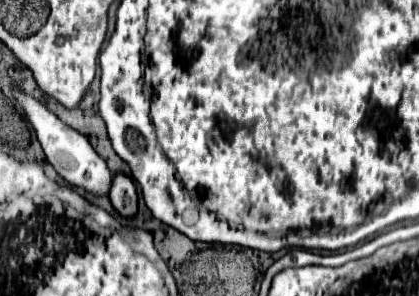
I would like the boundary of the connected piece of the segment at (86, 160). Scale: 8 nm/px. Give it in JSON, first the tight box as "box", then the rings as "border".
{"box":[17,91,113,197],"border":[[[17,91],[17,99],[23,105],[23,109],[25,109],[25,113],[27,113],[27,117],[29,117],[35,133],[37,133],[37,139],[39,139],[45,155],[47,155],[47,161],[55,167],[55,171],[69,185],[85,189],[91,195],[107,197],[109,189],[111,189],[113,175],[111,175],[107,163],[95,153],[95,149],[91,147],[91,143],[87,141],[87,137],[81,135],[81,133],[77,133],[75,129],[71,129],[69,125],[65,125],[61,119],[57,119],[57,115],[53,115],[51,111],[47,111],[47,107],[43,103],[39,103],[35,97],[29,97],[23,91]]]}

